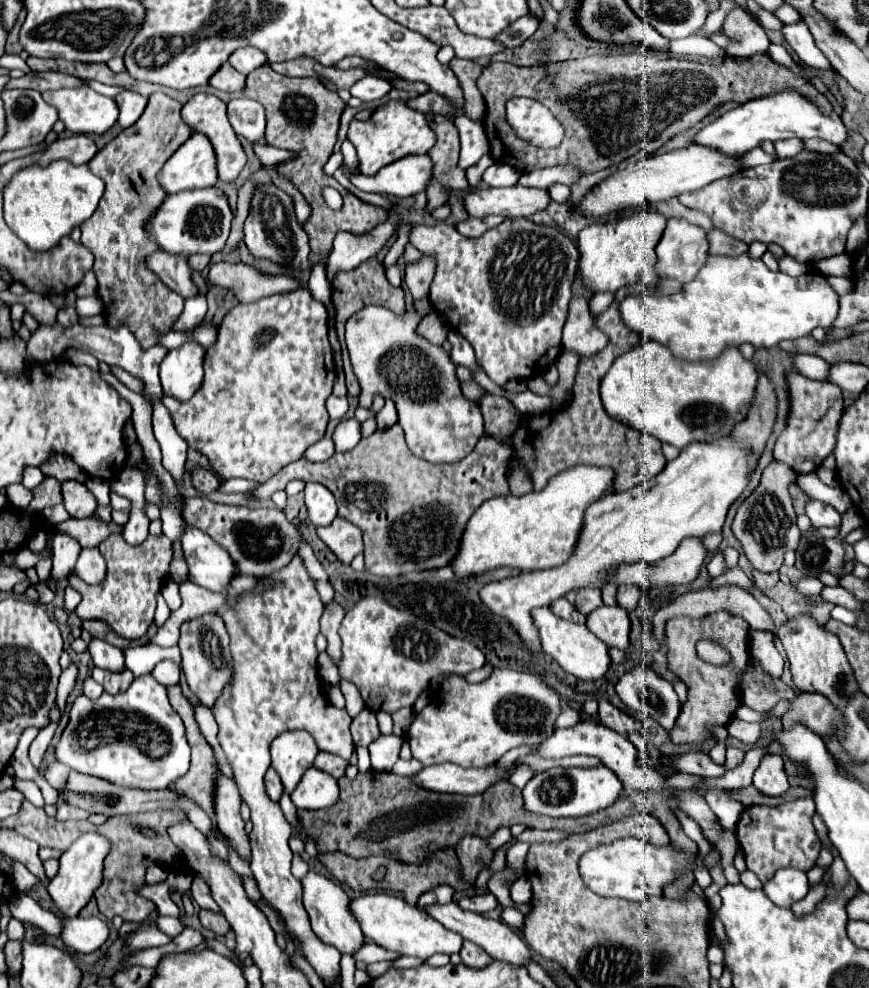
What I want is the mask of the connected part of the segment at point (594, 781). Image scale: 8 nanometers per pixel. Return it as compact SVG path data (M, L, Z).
M551 767L537 773L523 789L523 807L535 815L547 817L583 817L609 807L619 797L623 785L617 775L603 767Z

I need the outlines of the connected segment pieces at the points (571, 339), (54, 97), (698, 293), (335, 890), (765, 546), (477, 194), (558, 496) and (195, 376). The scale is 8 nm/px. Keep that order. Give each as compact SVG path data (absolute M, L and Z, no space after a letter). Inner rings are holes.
M573 297L563 327L563 347L577 355L595 355L607 345L607 337L595 327L587 297Z
M89 87L47 91L43 93L43 99L57 107L59 119L71 133L101 135L117 121L119 115L115 99L99 95Z
M747 253L739 257L717 257L709 255L705 267L697 279L685 283L675 295L629 295L619 303L623 325L637 331L647 341L657 341L671 349L677 359L683 361L711 361L717 359L725 349L739 347L743 343L755 349L777 347L783 339L799 339L811 335L815 327L829 329L839 311L839 295L827 287L827 281L819 273L805 273L801 277L789 277L781 271L773 273L761 259L751 259Z
M309 871L303 879L303 907L309 913L311 919L311 927L315 931L315 935L319 935L319 939L323 939L323 943L331 943L335 949L339 949L341 953L353 953L359 947L363 947L365 937L361 933L361 927L355 919L355 915L351 913L351 897L345 893L345 889L335 883L329 877L323 877L317 871Z
M773 461L761 477L759 487L743 501L743 505L737 511L737 517L733 519L731 531L735 539L741 543L747 559L751 561L753 569L763 573L775 573L783 565L783 555L789 549L795 549L799 543L799 529L791 529L795 525L795 511L791 505L789 485L795 483L797 473L791 471L785 463Z
M501 187L501 189L475 189L465 197L465 209L473 217L501 215L501 217L531 217L549 207L549 189L535 187Z
M573 465L551 477L541 491L485 501L467 523L461 551L451 565L459 575L479 575L479 571L495 567L537 571L563 565L579 541L585 509L611 493L613 479L615 471L611 467Z
M183 343L171 349L161 363L161 385L165 395L175 399L191 399L203 383L205 349L195 343Z

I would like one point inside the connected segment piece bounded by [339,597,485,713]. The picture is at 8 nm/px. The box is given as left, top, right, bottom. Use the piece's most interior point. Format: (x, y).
(391, 654)

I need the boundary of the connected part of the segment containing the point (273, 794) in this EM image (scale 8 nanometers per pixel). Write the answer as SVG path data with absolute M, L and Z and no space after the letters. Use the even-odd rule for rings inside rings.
M269 767L267 773L265 773L265 789L267 789L269 799L277 803L281 793L283 793L283 785L281 785L281 779L279 779L279 775L277 775L277 771L273 767Z

